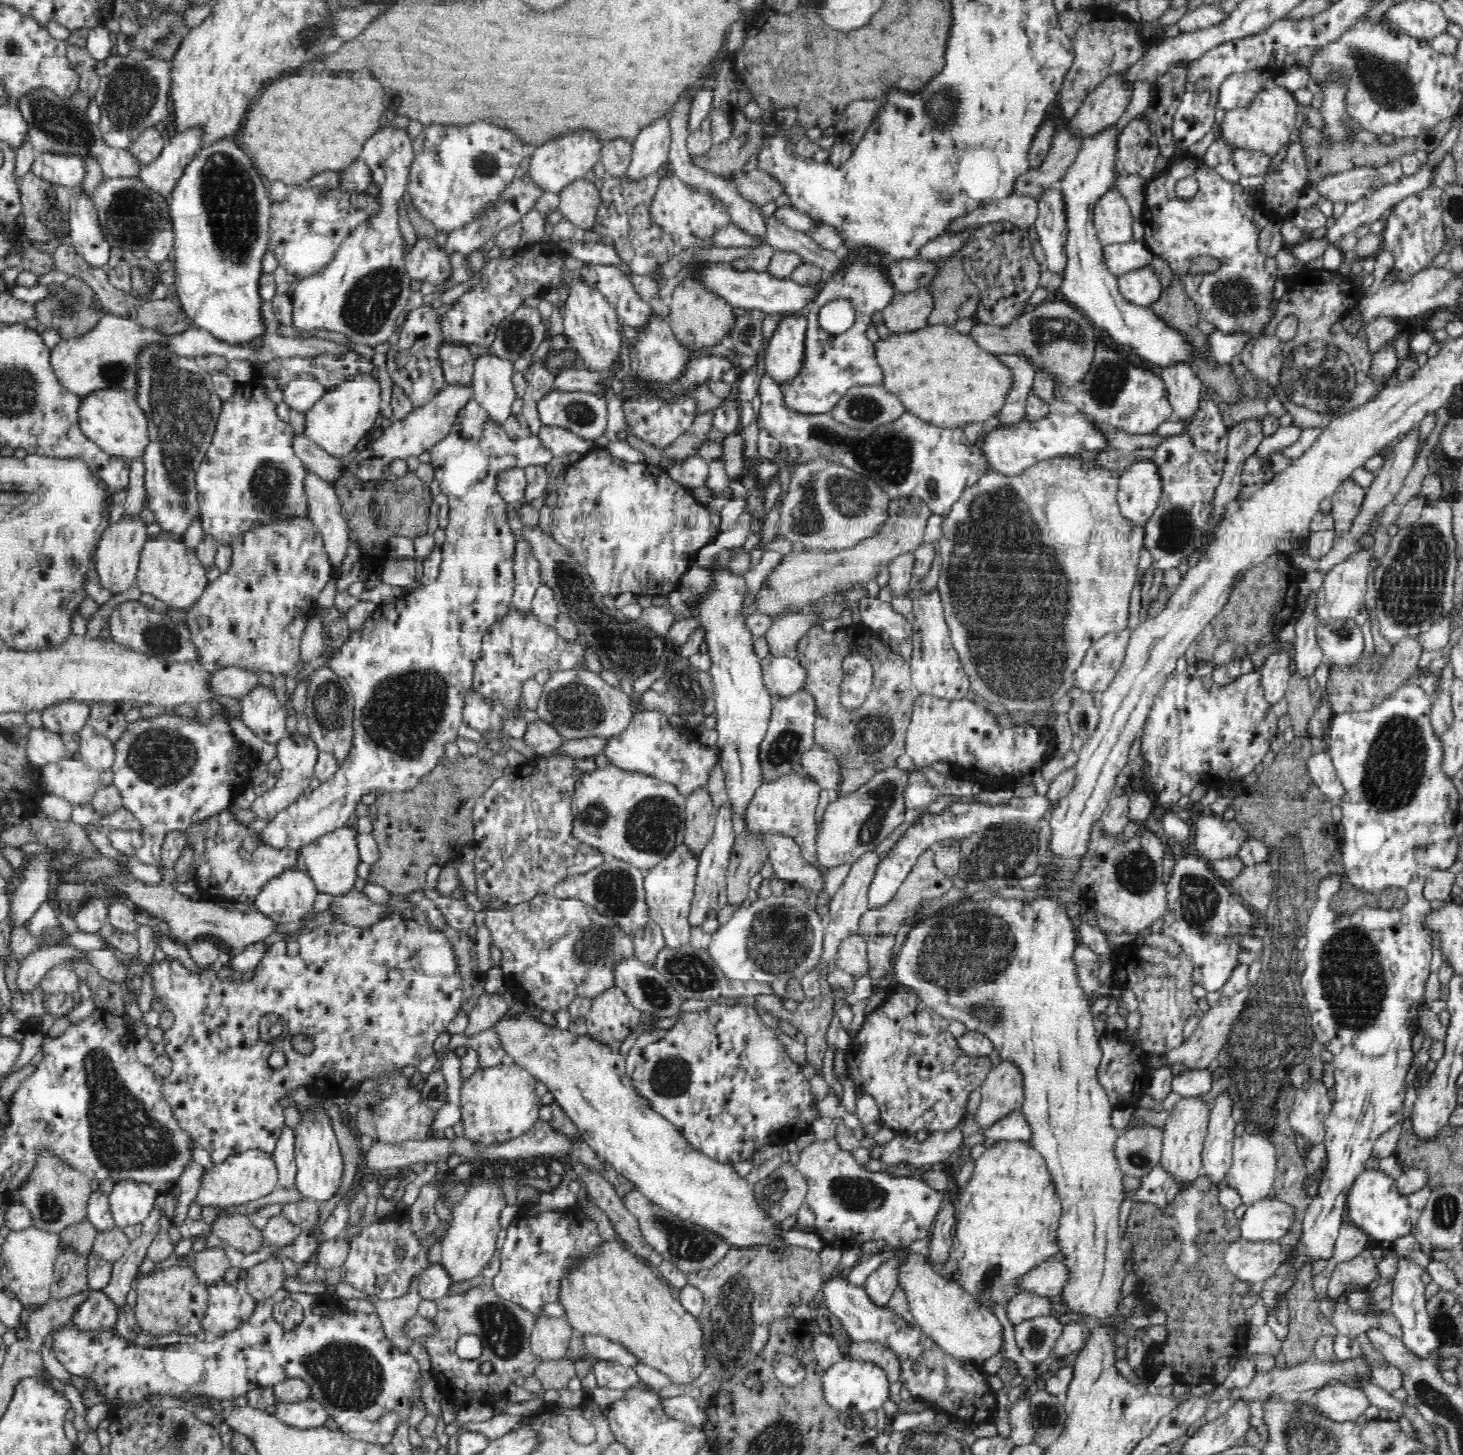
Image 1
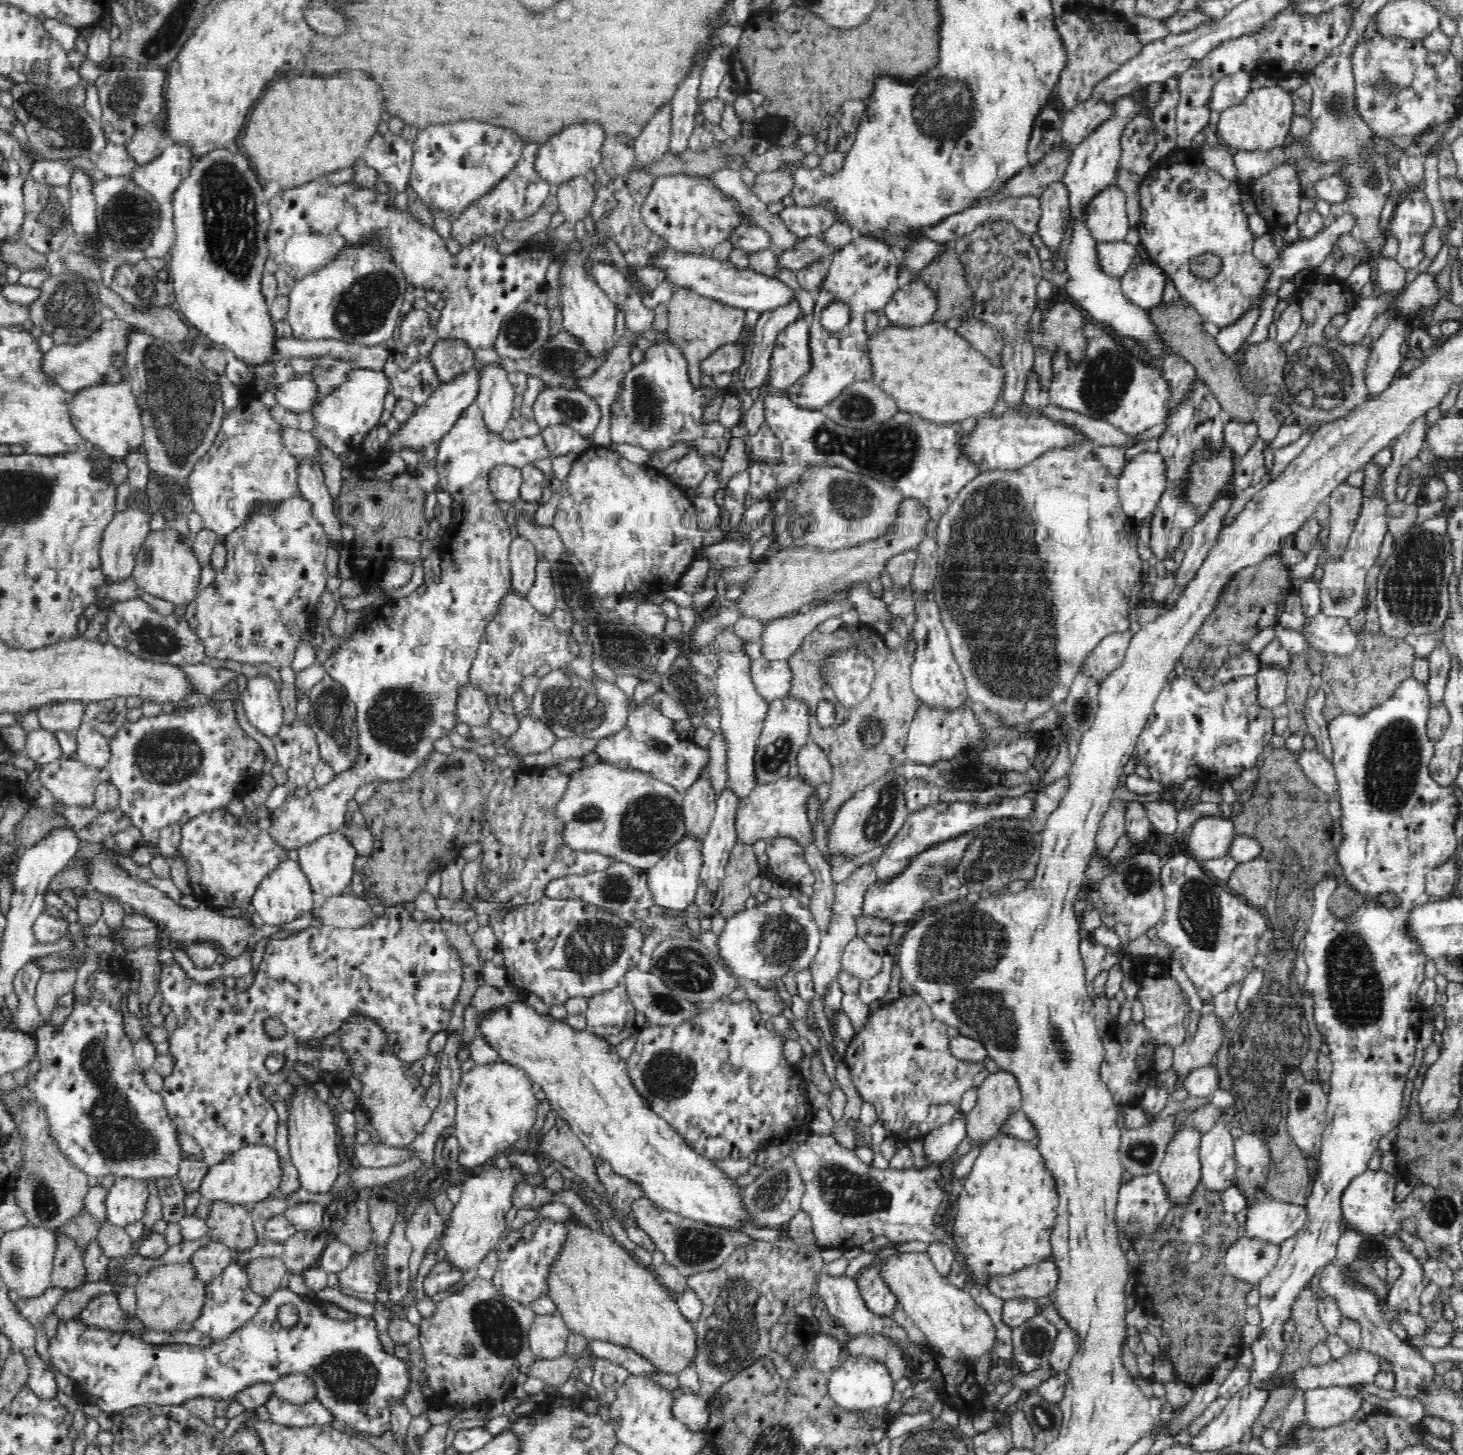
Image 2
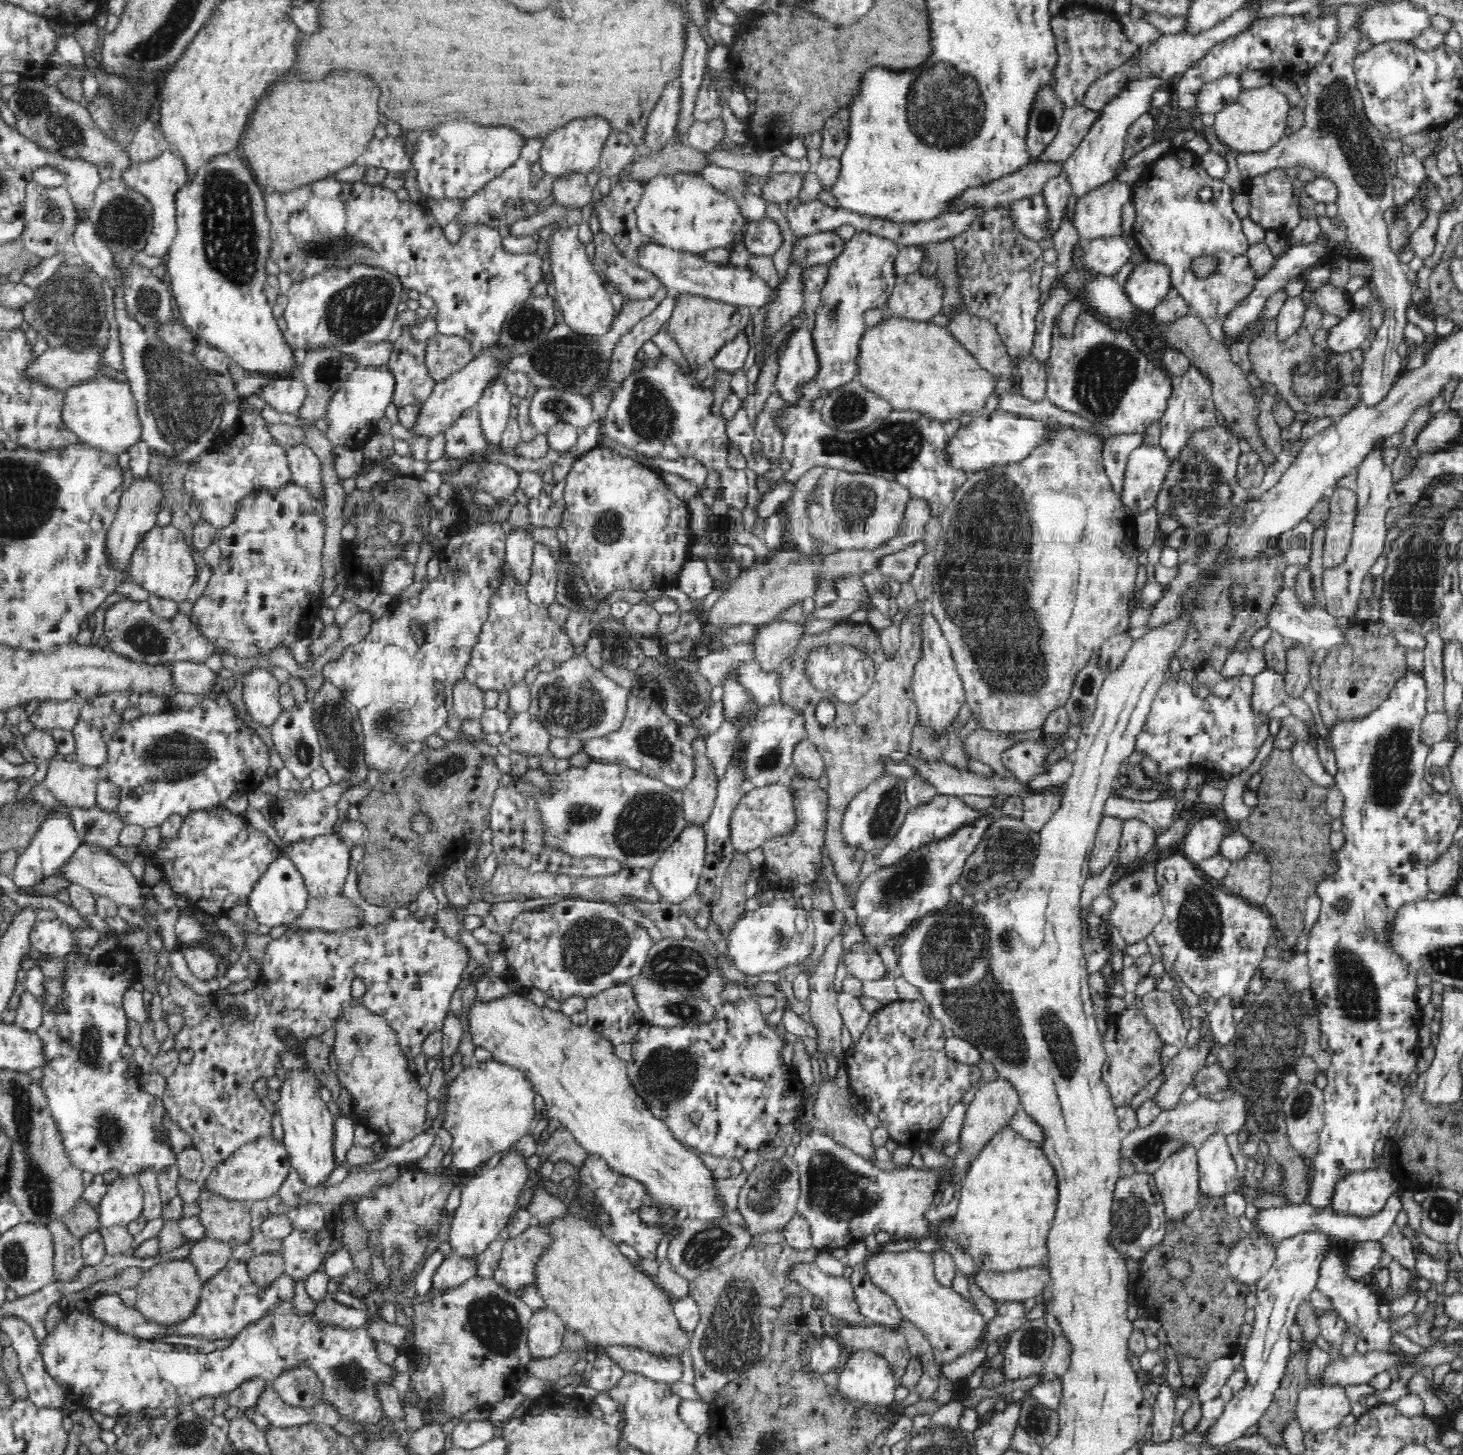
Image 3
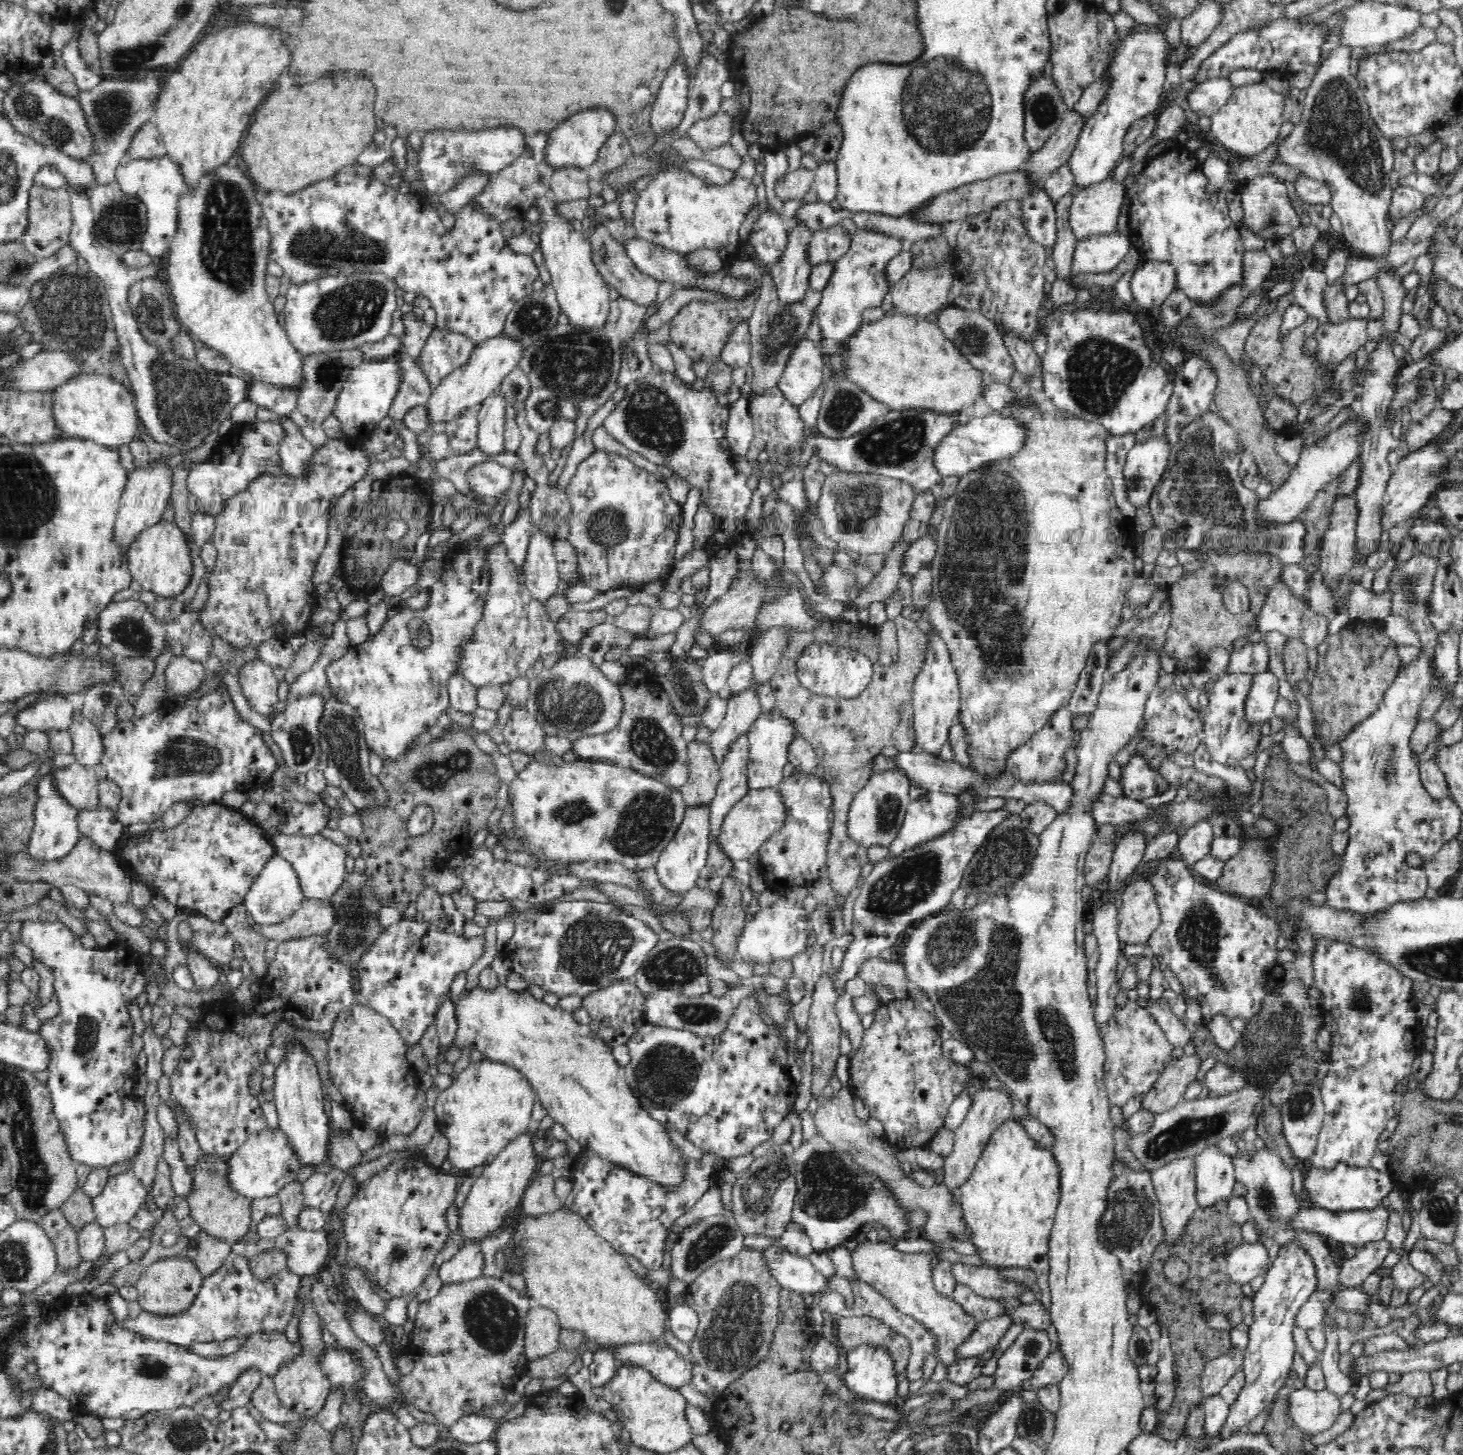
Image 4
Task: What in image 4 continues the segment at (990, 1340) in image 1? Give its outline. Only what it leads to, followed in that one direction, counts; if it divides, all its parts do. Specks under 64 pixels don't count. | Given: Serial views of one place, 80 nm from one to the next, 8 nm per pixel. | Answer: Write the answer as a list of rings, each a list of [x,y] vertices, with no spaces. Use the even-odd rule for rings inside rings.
[[[864,1241],[850,1252],[854,1275],[874,1286],[882,1296],[916,1323],[934,1339],[934,1351],[944,1364],[954,1364],[959,1349],[977,1332],[979,1322],[969,1314],[964,1305],[958,1303],[952,1294],[940,1293],[934,1285],[930,1252],[906,1253],[894,1248],[892,1241],[872,1243]]]

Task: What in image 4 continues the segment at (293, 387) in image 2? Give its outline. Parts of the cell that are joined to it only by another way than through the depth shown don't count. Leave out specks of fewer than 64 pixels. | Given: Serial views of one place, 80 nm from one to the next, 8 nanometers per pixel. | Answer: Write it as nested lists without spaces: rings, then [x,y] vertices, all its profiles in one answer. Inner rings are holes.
[[[256,381],[248,392],[248,400],[255,402],[258,407],[286,418],[290,413],[295,412],[301,394],[299,388],[285,388],[285,386],[260,381]]]

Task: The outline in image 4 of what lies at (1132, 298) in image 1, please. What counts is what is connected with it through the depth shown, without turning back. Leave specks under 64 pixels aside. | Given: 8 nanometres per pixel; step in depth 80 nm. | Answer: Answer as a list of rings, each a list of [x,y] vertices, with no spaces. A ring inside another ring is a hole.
[[[1144,260],[1133,271],[1130,280],[1133,300],[1142,308],[1160,306],[1176,288],[1175,270],[1172,264]]]

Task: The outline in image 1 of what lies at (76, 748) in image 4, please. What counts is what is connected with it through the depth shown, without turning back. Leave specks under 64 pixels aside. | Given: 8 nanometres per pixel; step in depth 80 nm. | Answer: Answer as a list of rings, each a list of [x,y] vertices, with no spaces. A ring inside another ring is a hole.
[[[88,723],[79,732],[79,737],[79,759],[86,766],[98,772],[112,769],[115,760],[115,743],[98,734]]]

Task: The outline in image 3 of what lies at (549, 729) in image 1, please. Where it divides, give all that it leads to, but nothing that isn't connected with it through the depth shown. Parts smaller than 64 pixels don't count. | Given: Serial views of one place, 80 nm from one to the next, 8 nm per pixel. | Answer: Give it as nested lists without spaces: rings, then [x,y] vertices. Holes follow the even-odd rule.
[[[529,711],[515,713],[510,730],[501,737],[501,742],[507,744],[511,751],[520,752],[526,757],[549,755],[550,731]]]

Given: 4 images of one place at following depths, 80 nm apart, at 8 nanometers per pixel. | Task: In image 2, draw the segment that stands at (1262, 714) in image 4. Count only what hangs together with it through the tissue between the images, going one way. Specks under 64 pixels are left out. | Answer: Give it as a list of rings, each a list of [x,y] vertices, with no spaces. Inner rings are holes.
[[[1263,665],[1256,675],[1260,705],[1272,709],[1284,704],[1284,696],[1287,695],[1287,674],[1282,665]]]

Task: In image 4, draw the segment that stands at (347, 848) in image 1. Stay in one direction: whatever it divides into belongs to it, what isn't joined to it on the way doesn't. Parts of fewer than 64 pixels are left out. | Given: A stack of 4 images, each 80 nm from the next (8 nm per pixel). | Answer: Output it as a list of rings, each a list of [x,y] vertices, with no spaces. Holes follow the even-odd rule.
[[[276,833],[273,836],[273,844],[276,853],[292,864],[298,874],[306,899],[330,899],[336,895],[336,890],[342,886],[342,882],[346,878],[346,856],[348,856],[346,851],[348,849],[320,834],[310,837],[288,837]]]

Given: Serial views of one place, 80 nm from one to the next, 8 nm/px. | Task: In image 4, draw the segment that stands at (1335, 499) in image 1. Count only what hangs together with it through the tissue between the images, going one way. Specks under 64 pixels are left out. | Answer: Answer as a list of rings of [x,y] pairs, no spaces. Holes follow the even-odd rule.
[[[1354,495],[1337,496],[1332,504],[1330,524],[1324,531],[1318,559],[1322,582],[1330,590],[1337,578],[1353,565],[1357,513]]]

